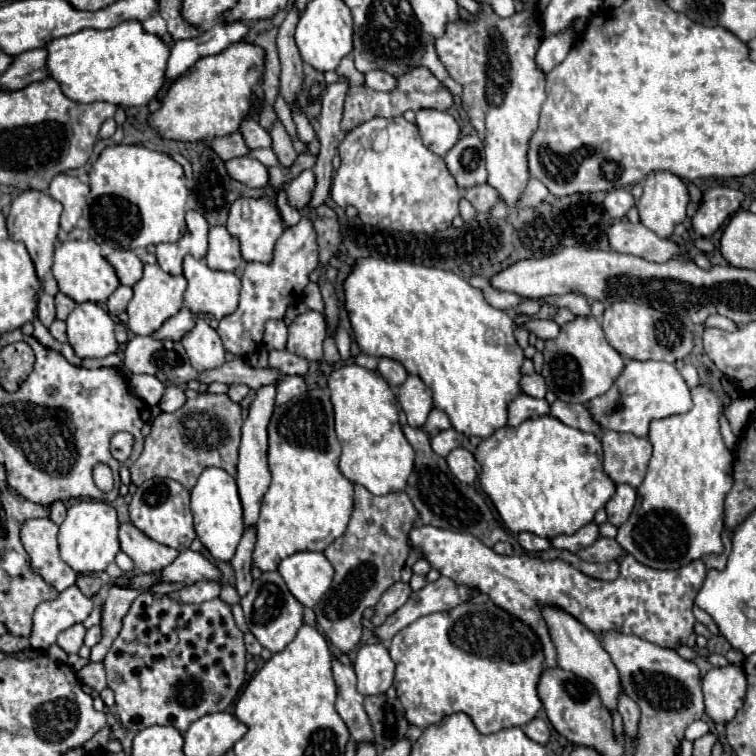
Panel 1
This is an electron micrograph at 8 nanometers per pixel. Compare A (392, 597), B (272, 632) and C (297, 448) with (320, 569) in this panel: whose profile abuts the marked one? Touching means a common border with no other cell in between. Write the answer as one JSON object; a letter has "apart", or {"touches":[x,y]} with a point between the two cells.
{"A":"apart","B":{"touches":[289,589]},"C":{"touches":[298,551]}}

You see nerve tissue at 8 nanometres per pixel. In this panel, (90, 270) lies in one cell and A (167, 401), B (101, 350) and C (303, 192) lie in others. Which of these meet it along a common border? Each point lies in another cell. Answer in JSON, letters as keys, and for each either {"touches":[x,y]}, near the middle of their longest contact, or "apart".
{"A":"apart","B":{"touches":[91,301]},"C":"apart"}

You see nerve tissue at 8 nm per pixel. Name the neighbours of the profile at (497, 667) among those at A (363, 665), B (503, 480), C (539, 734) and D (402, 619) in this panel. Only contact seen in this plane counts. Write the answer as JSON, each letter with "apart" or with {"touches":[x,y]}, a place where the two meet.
{"A":{"touches":[392,661]},"B":"apart","C":{"touches":[529,721]},"D":{"touches":[416,619]}}

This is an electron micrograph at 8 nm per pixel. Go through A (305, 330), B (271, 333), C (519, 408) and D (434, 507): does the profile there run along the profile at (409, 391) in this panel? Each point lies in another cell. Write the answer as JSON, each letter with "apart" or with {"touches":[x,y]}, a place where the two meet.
{"A":"apart","B":"apart","C":"apart","D":{"touches":[414,427]}}

